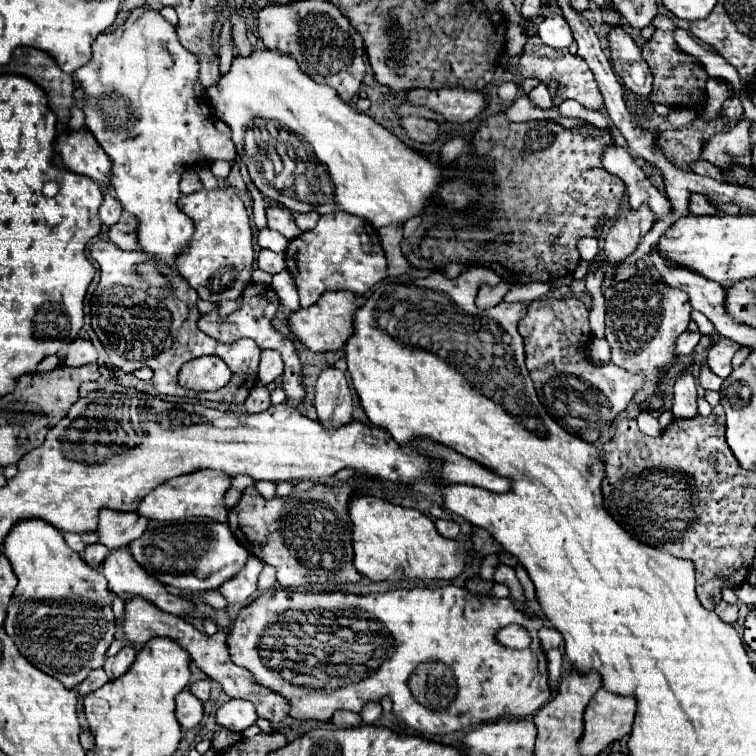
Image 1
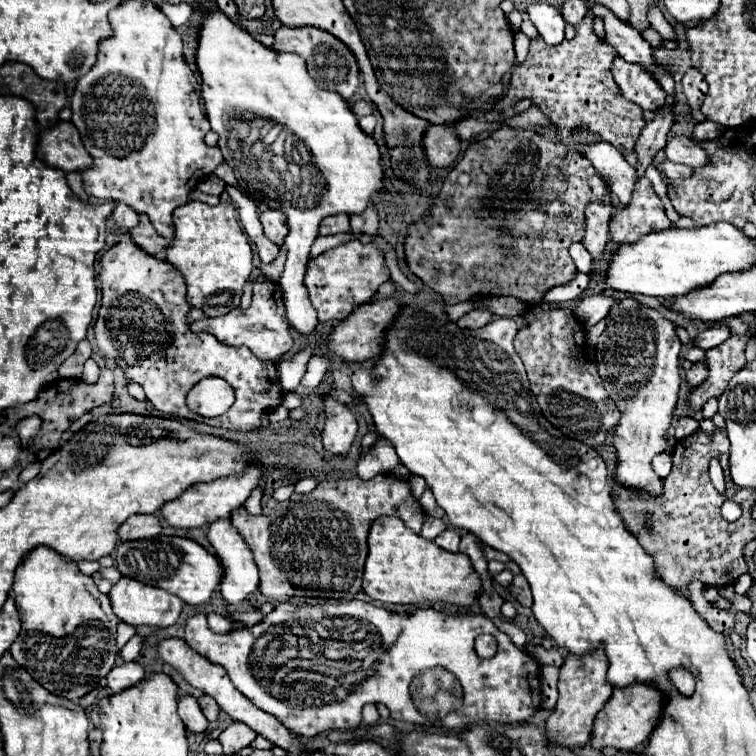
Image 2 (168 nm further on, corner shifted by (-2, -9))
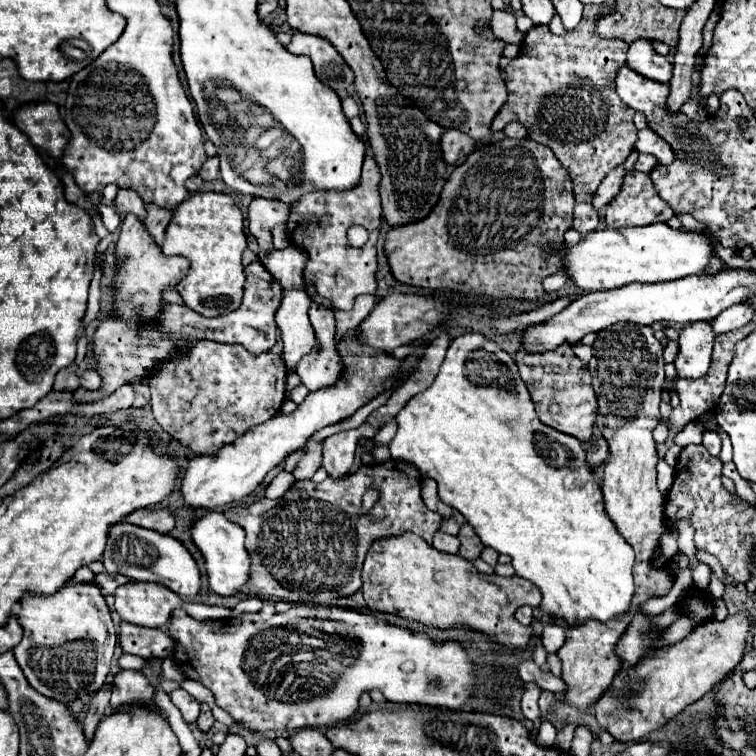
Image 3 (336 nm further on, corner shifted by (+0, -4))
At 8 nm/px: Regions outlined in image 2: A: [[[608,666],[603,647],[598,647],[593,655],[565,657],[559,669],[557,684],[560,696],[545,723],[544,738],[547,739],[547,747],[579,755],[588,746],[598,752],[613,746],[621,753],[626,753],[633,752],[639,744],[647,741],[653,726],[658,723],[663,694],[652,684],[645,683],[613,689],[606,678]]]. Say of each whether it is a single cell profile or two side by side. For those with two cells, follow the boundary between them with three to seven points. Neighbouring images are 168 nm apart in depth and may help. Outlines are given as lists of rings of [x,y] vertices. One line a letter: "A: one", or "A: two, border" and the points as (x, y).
A: two, border (613, 689), (593, 718), (588, 740), (589, 745)

